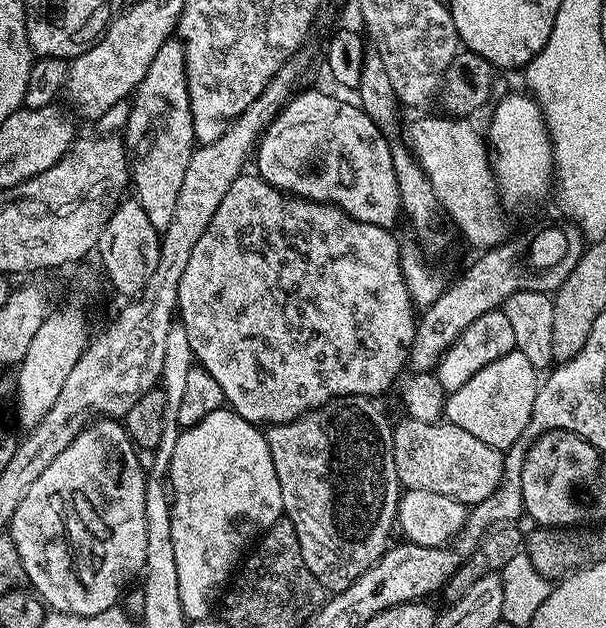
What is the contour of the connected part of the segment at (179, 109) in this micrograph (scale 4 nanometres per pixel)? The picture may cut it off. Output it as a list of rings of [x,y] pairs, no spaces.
[[[180,38],[167,40],[159,53],[155,53],[155,61],[151,61],[147,73],[133,92],[123,142],[132,158],[134,155],[141,159],[131,171],[132,194],[143,213],[147,213],[147,221],[151,221],[159,233],[164,233],[167,225],[171,225],[171,217],[175,217],[175,201],[179,197],[179,189],[183,189],[187,161],[191,161],[195,150],[185,47]]]

